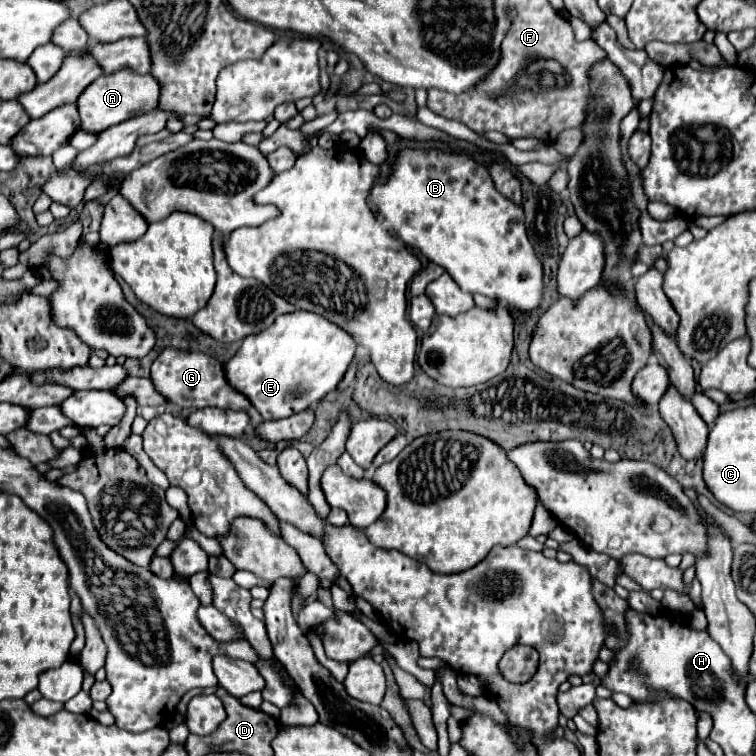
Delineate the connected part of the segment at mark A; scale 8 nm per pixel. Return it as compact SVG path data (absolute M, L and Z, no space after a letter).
M123 68L113 74L101 76L95 82L91 82L77 100L77 108L81 116L81 130L99 134L105 128L115 126L127 118L155 110L157 100L159 100L159 84L157 84L157 78L151 74L143 76L129 68Z

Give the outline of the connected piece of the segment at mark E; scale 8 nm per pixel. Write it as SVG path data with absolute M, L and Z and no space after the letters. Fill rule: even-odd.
M295 310L281 314L267 330L247 336L239 352L225 364L225 374L229 384L249 398L263 420L279 420L311 408L335 390L355 350L355 340L349 338L343 328L337 328L337 324L315 312Z

